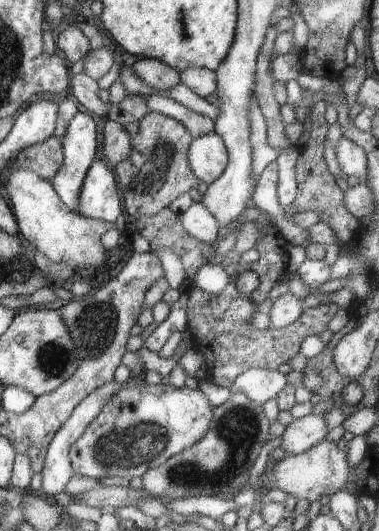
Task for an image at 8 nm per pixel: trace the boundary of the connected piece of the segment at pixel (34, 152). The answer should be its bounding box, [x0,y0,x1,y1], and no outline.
[16,136,63,183]

